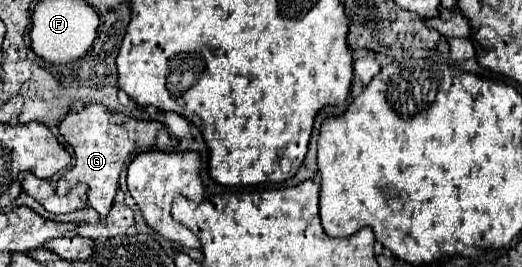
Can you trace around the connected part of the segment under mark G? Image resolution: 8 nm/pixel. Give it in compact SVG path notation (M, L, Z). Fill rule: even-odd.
M88 104L82 112L70 112L60 122L60 136L70 144L76 156L76 164L62 174L56 186L56 194L66 194L76 184L88 184L88 204L106 216L112 208L112 200L118 190L118 178L126 162L140 152L140 122L124 114L110 114L102 104Z

